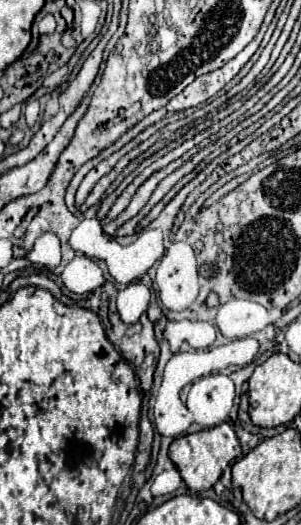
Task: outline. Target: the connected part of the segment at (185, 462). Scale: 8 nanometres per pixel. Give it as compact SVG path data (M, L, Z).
M219 424L213 428L205 428L201 432L185 434L181 438L175 438L169 446L169 458L175 462L177 470L181 472L181 478L189 486L191 492L203 492L215 486L215 482L221 478L223 470L235 462L241 456L241 444L237 440L235 430L229 424Z

